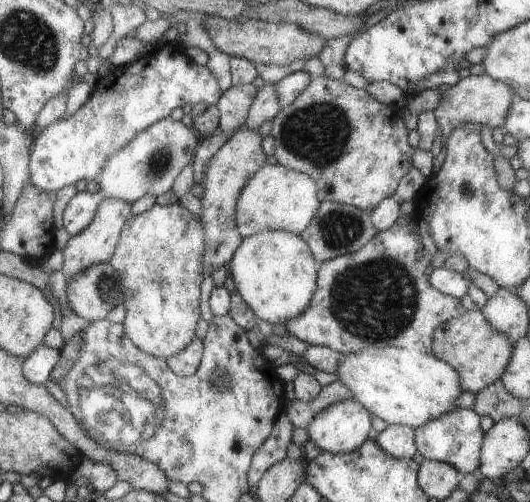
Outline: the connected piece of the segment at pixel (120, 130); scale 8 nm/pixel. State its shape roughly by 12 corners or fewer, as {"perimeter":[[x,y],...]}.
{"perimeter":[[177,44],[98,77],[31,138],[28,182],[54,194],[173,108],[215,105]]}

